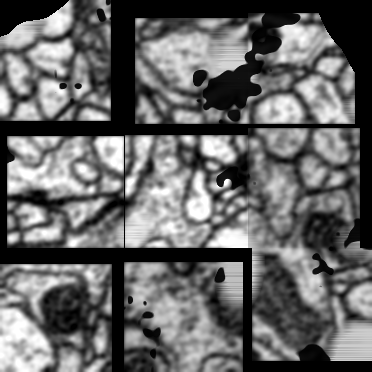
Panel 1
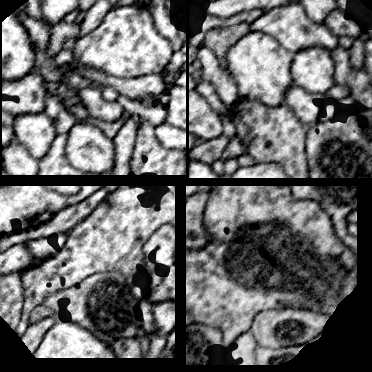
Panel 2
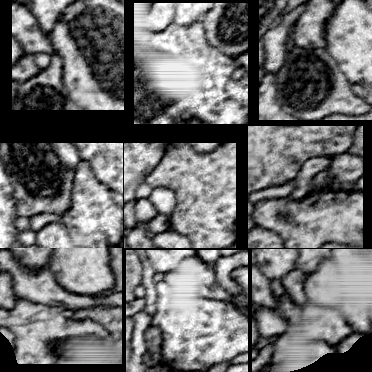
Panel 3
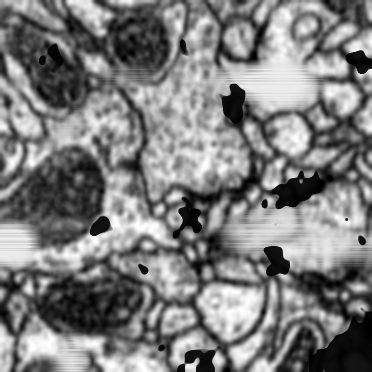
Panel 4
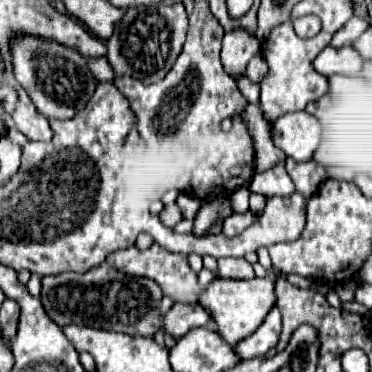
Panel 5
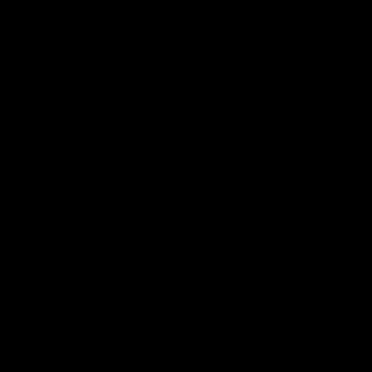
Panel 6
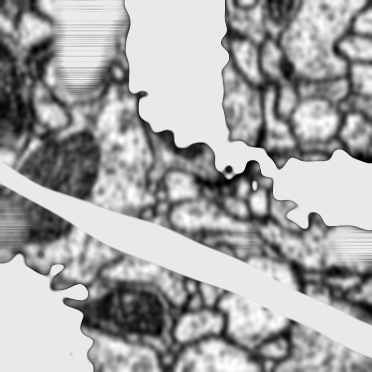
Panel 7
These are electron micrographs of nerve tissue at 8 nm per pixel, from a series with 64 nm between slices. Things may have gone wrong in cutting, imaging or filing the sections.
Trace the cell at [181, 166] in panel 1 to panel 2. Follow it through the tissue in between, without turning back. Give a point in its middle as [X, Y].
[111, 237]

